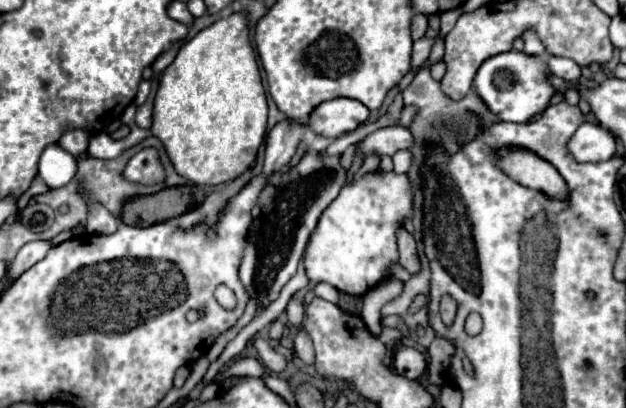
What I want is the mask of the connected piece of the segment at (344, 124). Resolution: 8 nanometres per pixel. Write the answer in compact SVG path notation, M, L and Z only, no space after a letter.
M336 97L320 103L310 115L310 129L324 137L338 137L366 123L370 111L356 99Z

